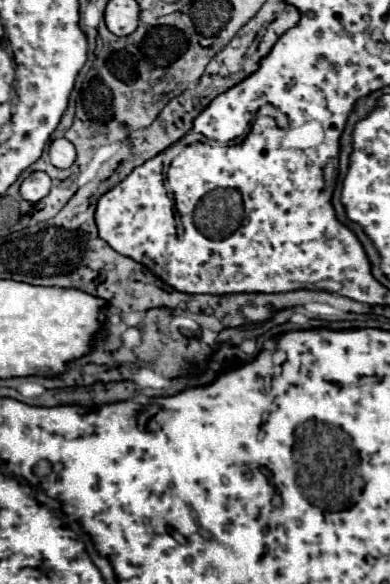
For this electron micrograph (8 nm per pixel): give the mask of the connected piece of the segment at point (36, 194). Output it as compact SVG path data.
M33 172L29 178L23 180L23 184L21 184L21 196L27 202L39 202L51 190L49 184L51 182L49 182L49 176L45 172Z

